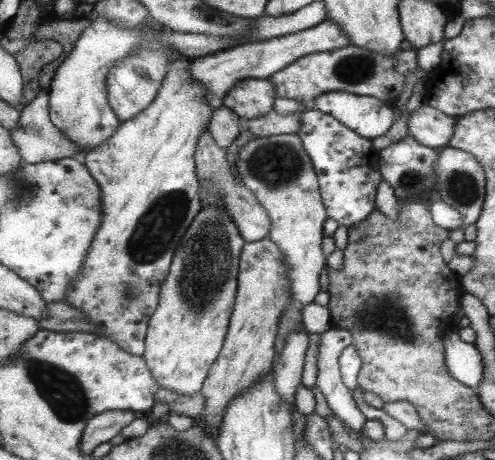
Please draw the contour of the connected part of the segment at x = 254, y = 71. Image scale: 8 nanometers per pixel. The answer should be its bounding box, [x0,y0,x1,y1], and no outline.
[191,21,352,109]

